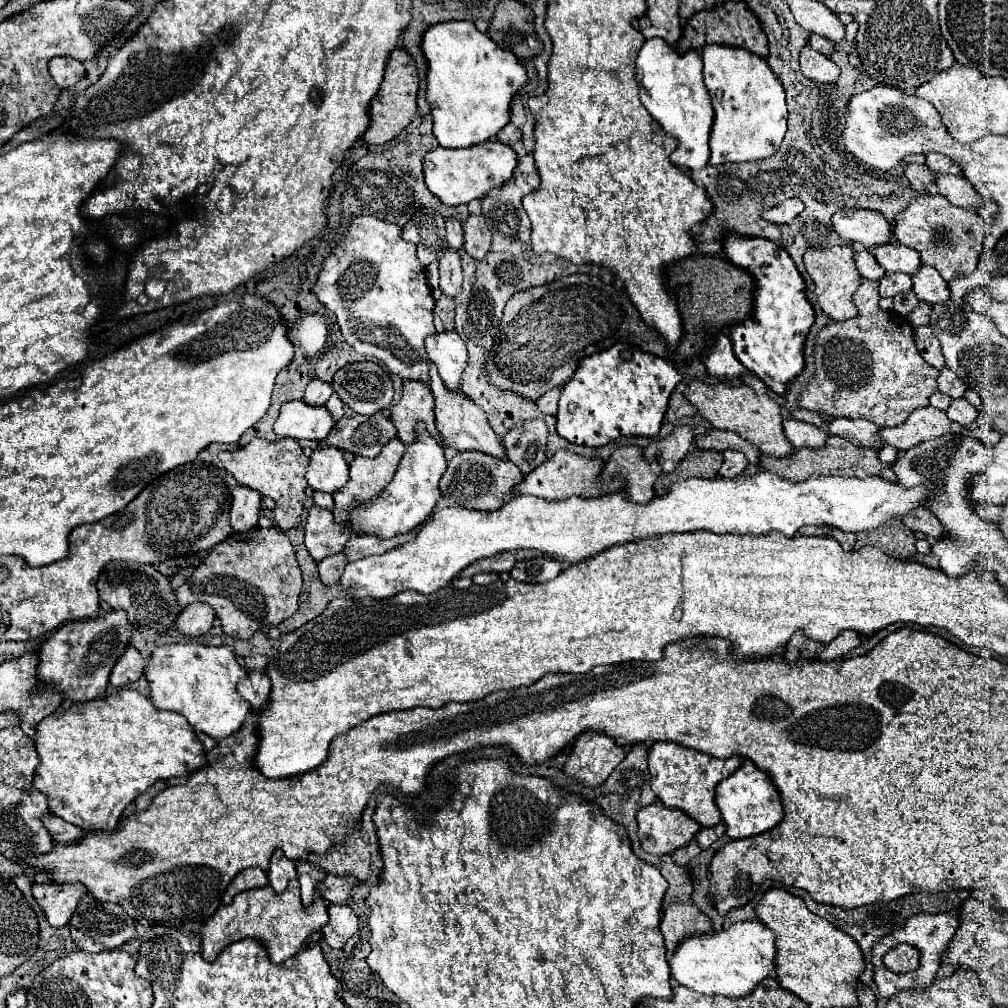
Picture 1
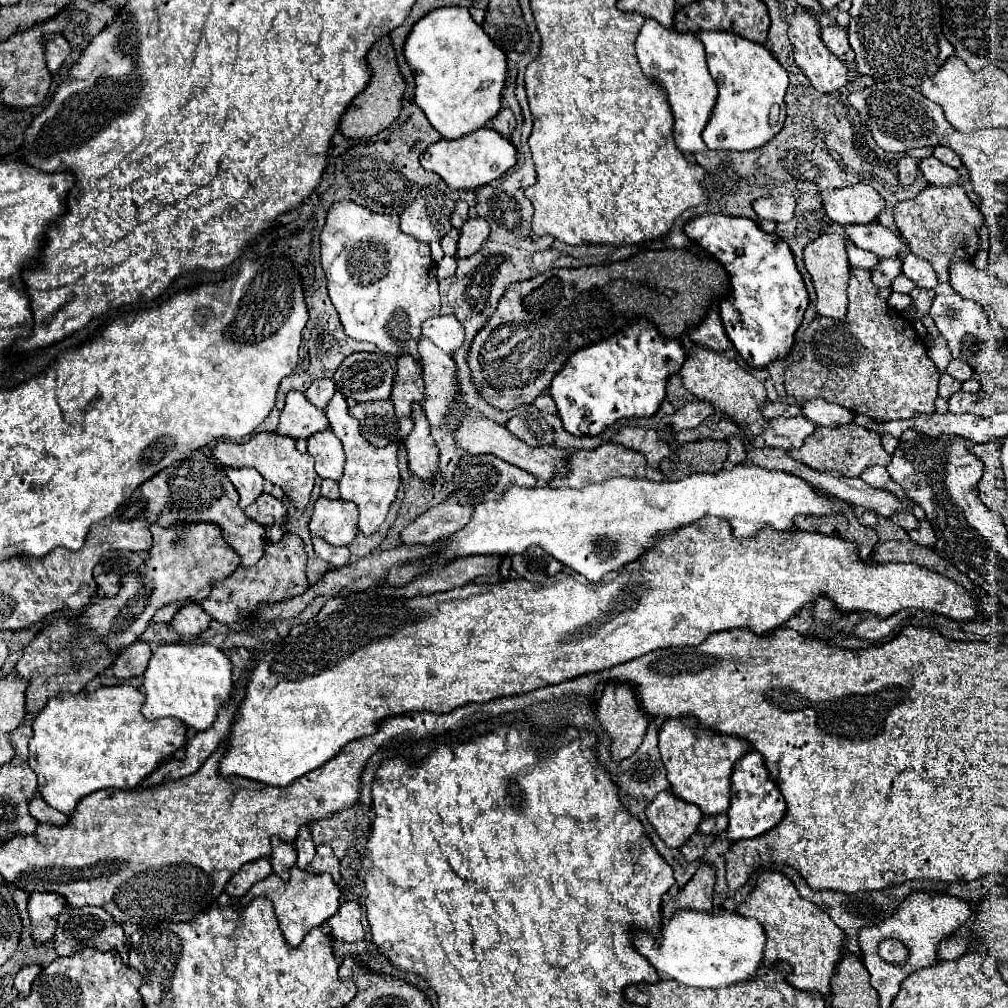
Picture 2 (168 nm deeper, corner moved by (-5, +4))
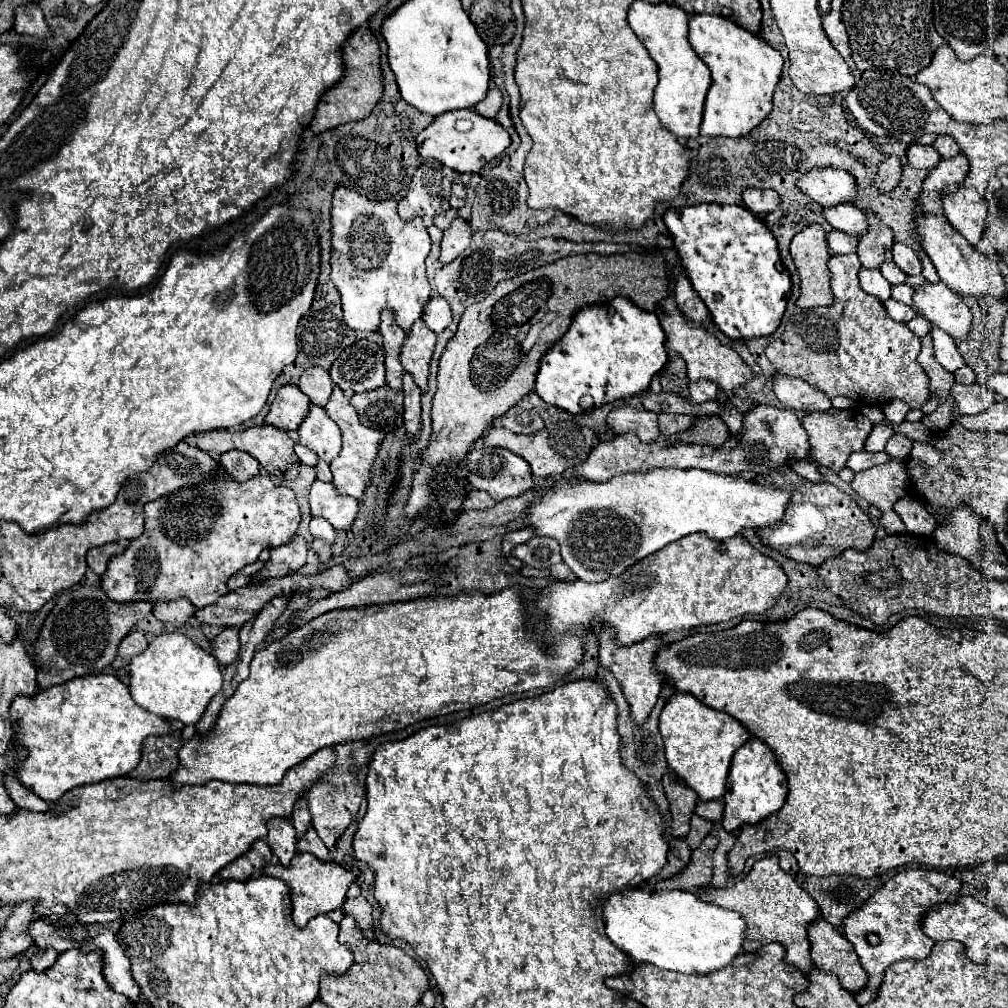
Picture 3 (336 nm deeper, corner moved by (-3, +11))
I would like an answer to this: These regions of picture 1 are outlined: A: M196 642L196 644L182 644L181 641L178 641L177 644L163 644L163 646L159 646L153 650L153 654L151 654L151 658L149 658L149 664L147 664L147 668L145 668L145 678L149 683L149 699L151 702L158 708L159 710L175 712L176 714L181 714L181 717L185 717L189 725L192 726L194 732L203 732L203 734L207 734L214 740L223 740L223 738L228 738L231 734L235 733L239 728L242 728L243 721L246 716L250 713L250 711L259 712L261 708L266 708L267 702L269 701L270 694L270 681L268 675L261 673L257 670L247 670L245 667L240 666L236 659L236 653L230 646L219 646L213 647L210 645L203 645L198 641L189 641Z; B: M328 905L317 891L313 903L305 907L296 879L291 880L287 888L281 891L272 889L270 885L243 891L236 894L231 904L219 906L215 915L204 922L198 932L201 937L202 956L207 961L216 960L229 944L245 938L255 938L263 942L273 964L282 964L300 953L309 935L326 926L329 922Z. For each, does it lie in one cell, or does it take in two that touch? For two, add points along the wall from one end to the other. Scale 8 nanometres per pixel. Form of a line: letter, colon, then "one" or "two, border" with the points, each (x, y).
A: two, border (248, 670), (246, 675), (236, 684), (235, 689), (250, 705), (251, 710)
B: one

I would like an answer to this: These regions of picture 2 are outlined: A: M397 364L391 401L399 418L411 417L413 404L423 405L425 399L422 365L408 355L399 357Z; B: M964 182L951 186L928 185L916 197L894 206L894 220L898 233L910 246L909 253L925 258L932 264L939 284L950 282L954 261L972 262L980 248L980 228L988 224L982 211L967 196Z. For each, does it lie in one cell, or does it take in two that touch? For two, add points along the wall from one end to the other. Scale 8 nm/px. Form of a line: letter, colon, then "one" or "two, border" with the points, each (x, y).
A: one
B: one

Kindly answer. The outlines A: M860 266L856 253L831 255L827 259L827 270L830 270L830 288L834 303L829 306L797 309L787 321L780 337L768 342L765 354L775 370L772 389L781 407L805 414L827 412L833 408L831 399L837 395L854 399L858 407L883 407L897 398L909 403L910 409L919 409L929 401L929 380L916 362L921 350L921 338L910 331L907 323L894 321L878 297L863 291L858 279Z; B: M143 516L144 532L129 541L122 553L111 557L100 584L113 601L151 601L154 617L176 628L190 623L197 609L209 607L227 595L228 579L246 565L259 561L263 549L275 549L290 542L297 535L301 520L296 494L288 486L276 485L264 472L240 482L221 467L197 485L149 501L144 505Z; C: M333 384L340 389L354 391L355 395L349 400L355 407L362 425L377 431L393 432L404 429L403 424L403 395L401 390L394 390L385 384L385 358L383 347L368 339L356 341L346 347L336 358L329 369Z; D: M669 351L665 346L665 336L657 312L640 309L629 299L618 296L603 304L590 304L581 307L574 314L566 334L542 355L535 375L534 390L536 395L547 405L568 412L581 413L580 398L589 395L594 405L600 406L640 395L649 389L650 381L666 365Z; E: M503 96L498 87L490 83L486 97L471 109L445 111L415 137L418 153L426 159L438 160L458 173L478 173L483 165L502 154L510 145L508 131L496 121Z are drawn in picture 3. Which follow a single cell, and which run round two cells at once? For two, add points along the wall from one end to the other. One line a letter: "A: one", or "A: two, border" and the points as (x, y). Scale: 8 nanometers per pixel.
A: two, border (775, 371), (800, 376), (830, 399)
B: two, border (150, 600), (158, 597), (163, 599), (184, 597), (197, 608)
C: two, border (385, 384), (370, 390), (355, 393)
D: one
E: two, border (472, 110), (484, 116), (495, 120)

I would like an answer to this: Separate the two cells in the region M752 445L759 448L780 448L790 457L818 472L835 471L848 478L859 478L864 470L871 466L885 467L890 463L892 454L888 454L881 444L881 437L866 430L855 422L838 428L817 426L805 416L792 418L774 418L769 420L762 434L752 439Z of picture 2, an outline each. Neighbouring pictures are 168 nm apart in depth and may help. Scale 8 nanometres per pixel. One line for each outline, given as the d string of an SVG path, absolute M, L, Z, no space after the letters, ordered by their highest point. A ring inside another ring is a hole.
M805 416L774 418L769 420L762 434L752 439L752 445L759 448L780 448L784 451L801 448L806 438L816 431L817 425Z
M855 422L838 428L817 426L814 434L802 444L801 448L787 451L790 457L818 472L835 471L848 478L859 478L864 470L871 466L885 467L890 463L892 454L888 454L881 444L881 437L866 430Z

